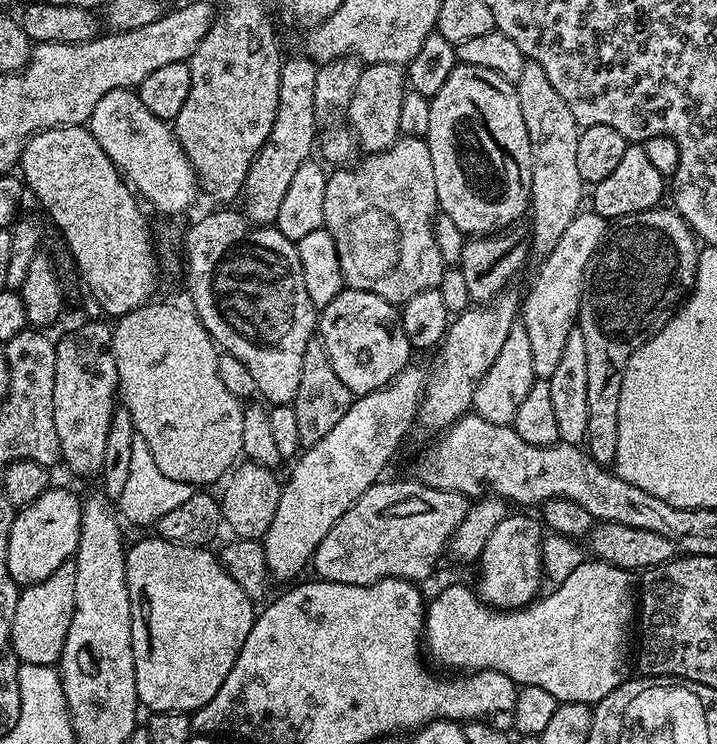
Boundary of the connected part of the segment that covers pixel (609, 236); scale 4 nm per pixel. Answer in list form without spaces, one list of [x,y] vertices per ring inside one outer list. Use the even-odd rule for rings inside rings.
[[[657,206],[648,208],[644,212],[635,212],[632,216],[622,216],[615,221],[616,224],[607,229],[604,234],[604,240],[594,250],[594,254],[590,258],[590,262],[584,268],[584,281],[580,287],[580,314],[578,317],[578,331],[582,334],[582,338],[586,341],[586,451],[592,456],[594,462],[603,466],[612,466],[616,462],[616,450],[618,446],[618,398],[622,394],[622,374],[626,370],[626,362],[630,362],[630,358],[634,354],[634,350],[638,350],[638,346],[642,346],[650,338],[654,338],[654,334],[658,334],[658,330],[662,330],[662,326],[666,326],[666,322],[672,317],[672,313],[680,307],[682,301],[692,291],[692,284],[696,281],[696,258],[698,255],[698,240],[694,235],[688,223],[681,218],[675,207]]]

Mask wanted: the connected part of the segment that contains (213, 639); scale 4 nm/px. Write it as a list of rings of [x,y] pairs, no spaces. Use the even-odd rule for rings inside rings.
[[[140,540],[126,552],[126,586],[132,615],[132,653],[136,693],[143,707],[153,712],[196,712],[226,682],[230,666],[246,642],[254,619],[254,602],[224,569],[217,553],[204,546],[175,544],[169,540]]]

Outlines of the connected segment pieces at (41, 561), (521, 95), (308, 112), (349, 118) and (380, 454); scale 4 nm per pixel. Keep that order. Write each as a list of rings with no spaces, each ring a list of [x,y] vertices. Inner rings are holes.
[[[49,486],[34,502],[19,509],[12,517],[8,535],[8,565],[10,574],[17,586],[37,584],[58,566],[69,563],[75,557],[80,541],[80,505],[81,497],[67,492],[64,488]]]
[[[525,63],[522,78],[514,83],[518,106],[522,106],[522,122],[526,122],[526,134],[530,138],[532,151],[530,252],[536,258],[543,258],[550,254],[550,250],[554,250],[566,226],[570,226],[577,212],[581,211],[580,199],[586,196],[584,179],[578,174],[578,138],[582,129],[576,123],[574,114],[570,114],[570,106],[562,102],[562,94],[550,86],[550,78],[546,78],[546,70],[542,70],[542,66]]]
[[[307,55],[292,56],[283,61],[278,78],[278,112],[274,114],[274,124],[270,126],[270,136],[258,150],[250,170],[246,174],[242,201],[243,215],[257,226],[275,225],[278,209],[282,206],[282,197],[294,173],[302,162],[306,162],[318,144],[318,121],[314,114],[314,78],[317,61]]]
[[[370,64],[361,71],[358,86],[354,86],[354,98],[346,113],[346,124],[355,137],[355,143],[365,153],[381,152],[389,148],[401,135],[398,117],[402,110],[402,98],[406,91],[406,76],[394,64]]]
[[[416,362],[409,363],[386,387],[368,392],[364,396],[356,396],[350,410],[346,410],[346,414],[342,414],[342,418],[334,425],[334,430],[330,430],[330,434],[326,434],[322,442],[307,445],[299,453],[288,481],[283,481],[273,522],[262,539],[266,566],[273,581],[295,581],[295,576],[309,565],[318,542],[322,542],[322,538],[330,534],[334,522],[338,522],[338,518],[342,518],[342,514],[346,514],[346,510],[354,506],[356,499],[366,494],[366,490],[370,490],[370,486],[374,486],[385,475],[384,467],[395,458],[404,435],[411,430],[412,424],[414,428],[417,421],[420,399],[424,397],[425,379],[425,369],[420,369]]]

